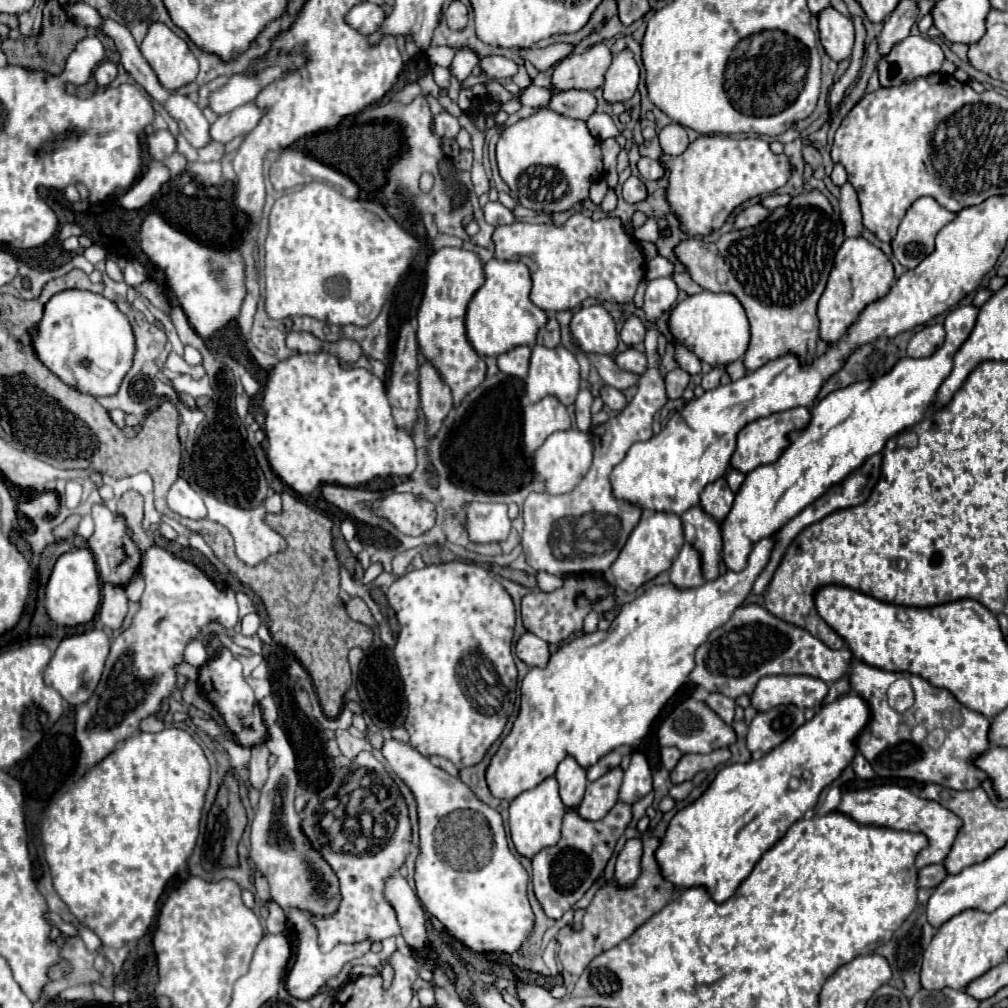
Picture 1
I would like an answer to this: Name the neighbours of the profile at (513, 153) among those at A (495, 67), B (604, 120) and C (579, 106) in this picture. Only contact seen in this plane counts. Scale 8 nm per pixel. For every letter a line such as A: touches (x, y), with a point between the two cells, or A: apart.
A: apart
B: touches (591, 132)
C: touches (565, 116)

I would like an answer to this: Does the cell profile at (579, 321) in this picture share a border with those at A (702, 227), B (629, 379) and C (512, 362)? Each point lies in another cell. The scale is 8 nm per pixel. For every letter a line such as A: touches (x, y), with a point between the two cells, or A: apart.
A: apart
B: touches (600, 354)
C: apart

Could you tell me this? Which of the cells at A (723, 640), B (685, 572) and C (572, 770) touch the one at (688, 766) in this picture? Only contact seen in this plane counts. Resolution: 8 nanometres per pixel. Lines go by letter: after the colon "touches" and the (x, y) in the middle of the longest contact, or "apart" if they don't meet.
A: apart
B: apart
C: apart

